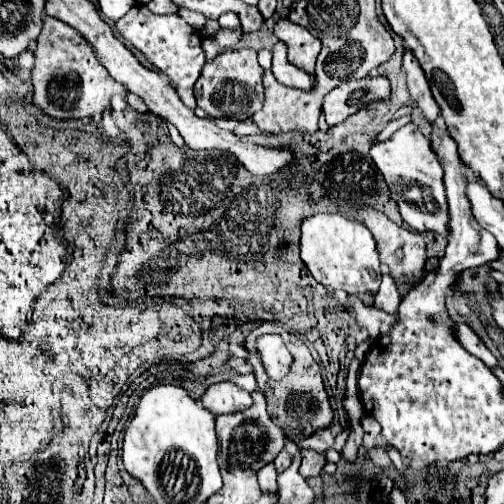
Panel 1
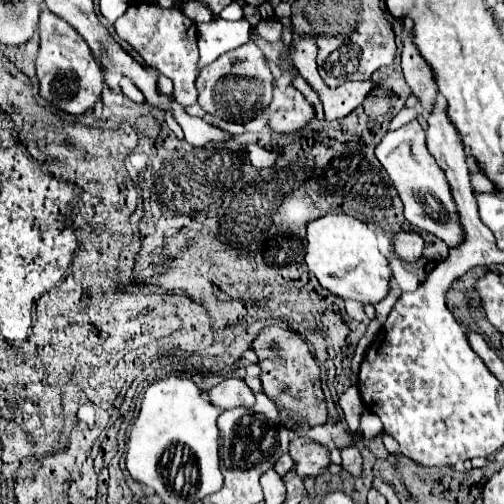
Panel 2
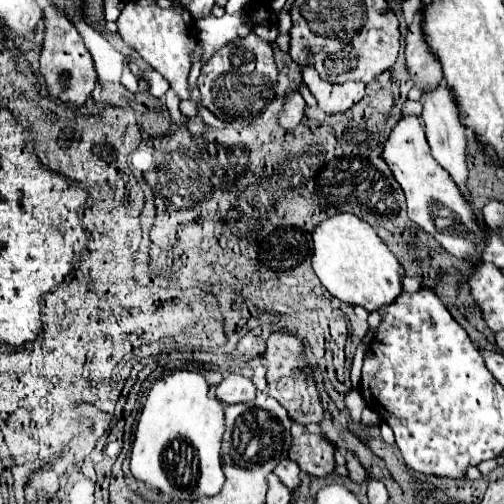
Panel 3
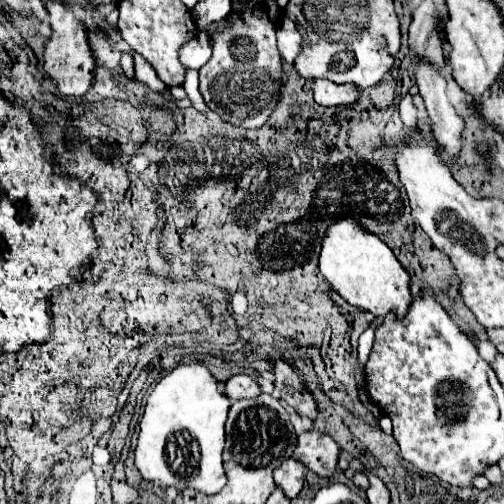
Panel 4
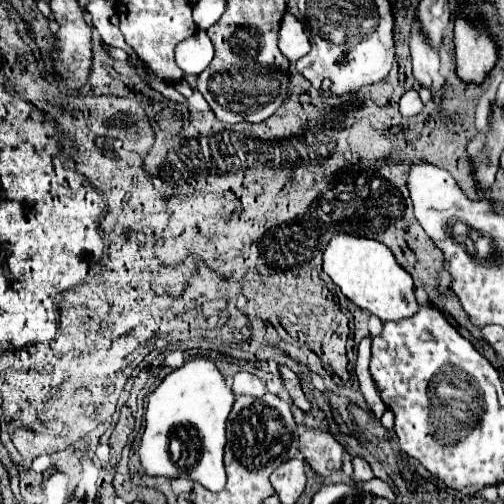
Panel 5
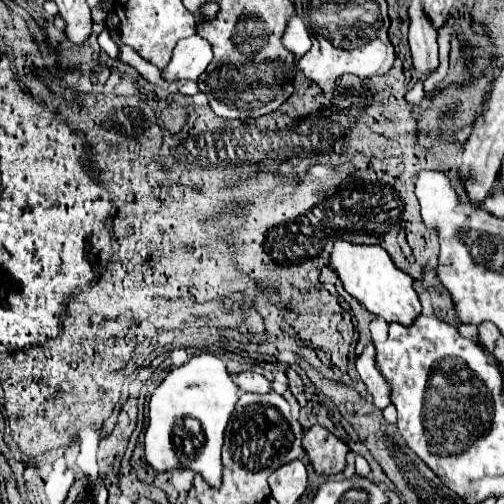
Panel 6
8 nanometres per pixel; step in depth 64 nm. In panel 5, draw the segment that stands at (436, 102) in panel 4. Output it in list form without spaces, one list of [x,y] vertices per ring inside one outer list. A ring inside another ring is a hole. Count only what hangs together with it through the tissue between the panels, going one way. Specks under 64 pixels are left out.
[[[416,18],[412,24],[412,34],[410,34],[410,54],[412,54],[412,66],[414,66],[416,80],[422,86],[430,86],[432,96],[440,98],[444,78],[438,72],[440,68],[438,52],[432,48],[432,44],[428,44],[428,40],[424,40],[424,34],[420,32],[420,24]]]

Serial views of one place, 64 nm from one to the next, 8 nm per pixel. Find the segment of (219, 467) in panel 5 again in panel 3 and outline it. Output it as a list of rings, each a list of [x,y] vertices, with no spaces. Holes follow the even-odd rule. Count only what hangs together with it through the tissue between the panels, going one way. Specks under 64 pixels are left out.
[[[174,370],[160,378],[146,398],[134,432],[132,474],[162,494],[170,494],[174,502],[214,496],[226,480],[220,464],[222,434],[224,404],[216,400],[206,378],[198,372]]]

